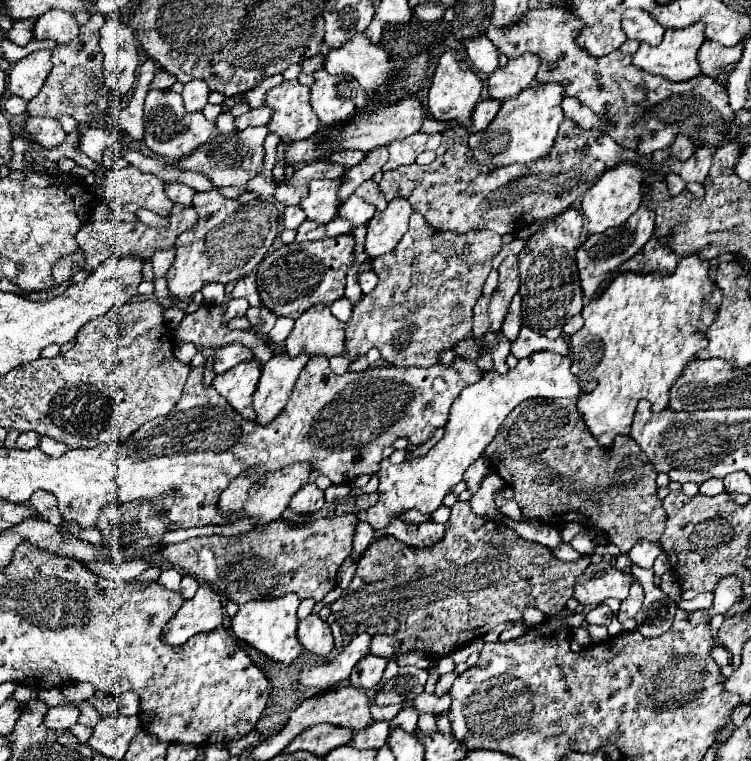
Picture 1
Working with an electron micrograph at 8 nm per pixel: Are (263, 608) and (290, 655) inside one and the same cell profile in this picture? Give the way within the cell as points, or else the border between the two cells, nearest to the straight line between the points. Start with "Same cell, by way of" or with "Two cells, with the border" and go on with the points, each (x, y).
Same cell, by way of (281, 655)

